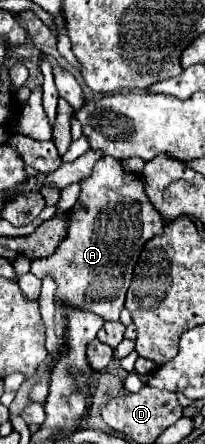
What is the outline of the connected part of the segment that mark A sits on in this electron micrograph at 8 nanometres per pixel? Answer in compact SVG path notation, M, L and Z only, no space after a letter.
M103 156L95 162L93 174L81 182L81 196L71 210L67 238L53 256L33 260L31 272L37 278L45 274L55 278L55 296L61 306L71 304L95 312L105 322L119 320L139 252L149 238L163 232L163 226L165 220L147 202L141 178L123 172L121 162L113 156Z

